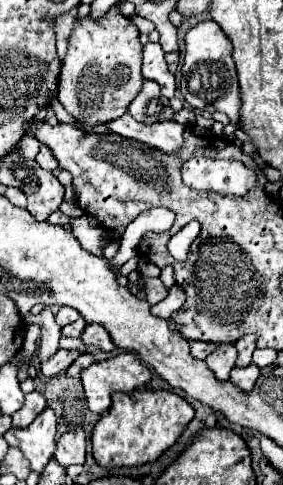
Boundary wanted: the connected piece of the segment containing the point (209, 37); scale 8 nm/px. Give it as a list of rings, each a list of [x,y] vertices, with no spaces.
[[[205,20],[193,26],[185,36],[185,60],[183,60],[183,80],[181,94],[191,108],[213,106],[217,112],[225,112],[231,124],[239,124],[239,82],[235,64],[231,58],[231,42],[223,34],[217,22]]]

